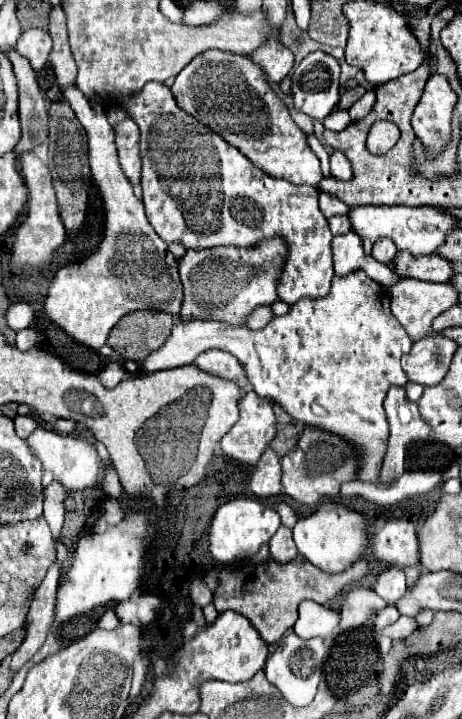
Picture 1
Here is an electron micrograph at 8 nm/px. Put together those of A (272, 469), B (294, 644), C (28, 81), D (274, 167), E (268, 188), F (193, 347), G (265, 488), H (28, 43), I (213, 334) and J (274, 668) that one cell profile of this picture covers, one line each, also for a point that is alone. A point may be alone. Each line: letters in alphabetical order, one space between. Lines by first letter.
A G
B J
C
D
E
F I
H

